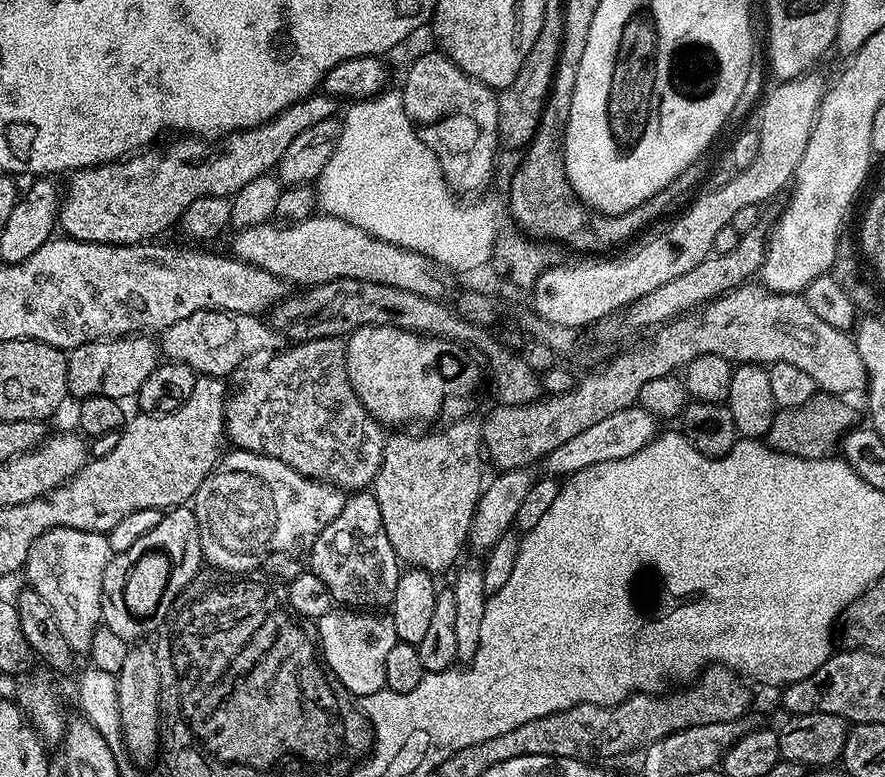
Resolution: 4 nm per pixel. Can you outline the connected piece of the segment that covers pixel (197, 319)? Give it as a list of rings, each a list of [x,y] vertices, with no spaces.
[[[202,310],[198,314],[190,314],[190,318],[174,322],[174,326],[165,328],[159,337],[158,348],[167,359],[182,362],[199,375],[225,378],[247,356],[256,356],[259,352],[272,354],[281,347],[281,337],[262,321],[260,316],[250,314]]]

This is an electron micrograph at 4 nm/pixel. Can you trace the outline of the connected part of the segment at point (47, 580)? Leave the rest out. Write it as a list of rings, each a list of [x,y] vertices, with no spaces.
[[[73,528],[46,530],[36,539],[34,546],[30,546],[28,561],[23,566],[23,571],[28,572],[27,583],[35,592],[42,594],[46,606],[50,606],[50,611],[54,613],[54,622],[58,622],[58,630],[62,630],[62,638],[66,638],[66,642],[72,648],[73,653],[87,653],[88,647],[92,645],[96,629],[101,627],[102,574],[106,574],[106,566],[113,555],[105,533],[74,530]]]

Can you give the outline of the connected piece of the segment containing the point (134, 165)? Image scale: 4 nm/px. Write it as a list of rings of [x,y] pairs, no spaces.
[[[313,94],[300,100],[294,106],[282,110],[273,118],[257,128],[247,128],[241,132],[229,132],[228,135],[209,142],[191,134],[183,138],[172,138],[161,152],[141,150],[123,160],[114,160],[110,164],[100,164],[97,168],[82,168],[71,173],[68,192],[63,193],[60,201],[59,227],[64,228],[63,235],[84,244],[142,244],[155,241],[168,227],[179,225],[180,216],[190,206],[190,202],[198,202],[198,198],[207,196],[236,195],[246,182],[254,182],[254,178],[269,175],[283,152],[302,134],[302,130],[310,130],[314,122],[326,122],[333,119],[337,101],[327,94]]]

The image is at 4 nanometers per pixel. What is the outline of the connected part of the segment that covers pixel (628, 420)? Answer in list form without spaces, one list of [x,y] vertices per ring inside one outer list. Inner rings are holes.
[[[633,406],[626,410],[618,410],[618,414],[610,414],[606,418],[602,418],[602,422],[597,422],[595,426],[582,430],[582,434],[570,438],[570,442],[562,442],[562,446],[558,446],[558,450],[554,450],[549,456],[544,457],[542,467],[548,471],[545,473],[549,477],[567,478],[573,472],[586,470],[586,466],[594,466],[598,462],[614,462],[618,458],[630,458],[630,454],[638,454],[638,450],[645,448],[649,442],[656,439],[657,435],[658,421],[645,408]]]

